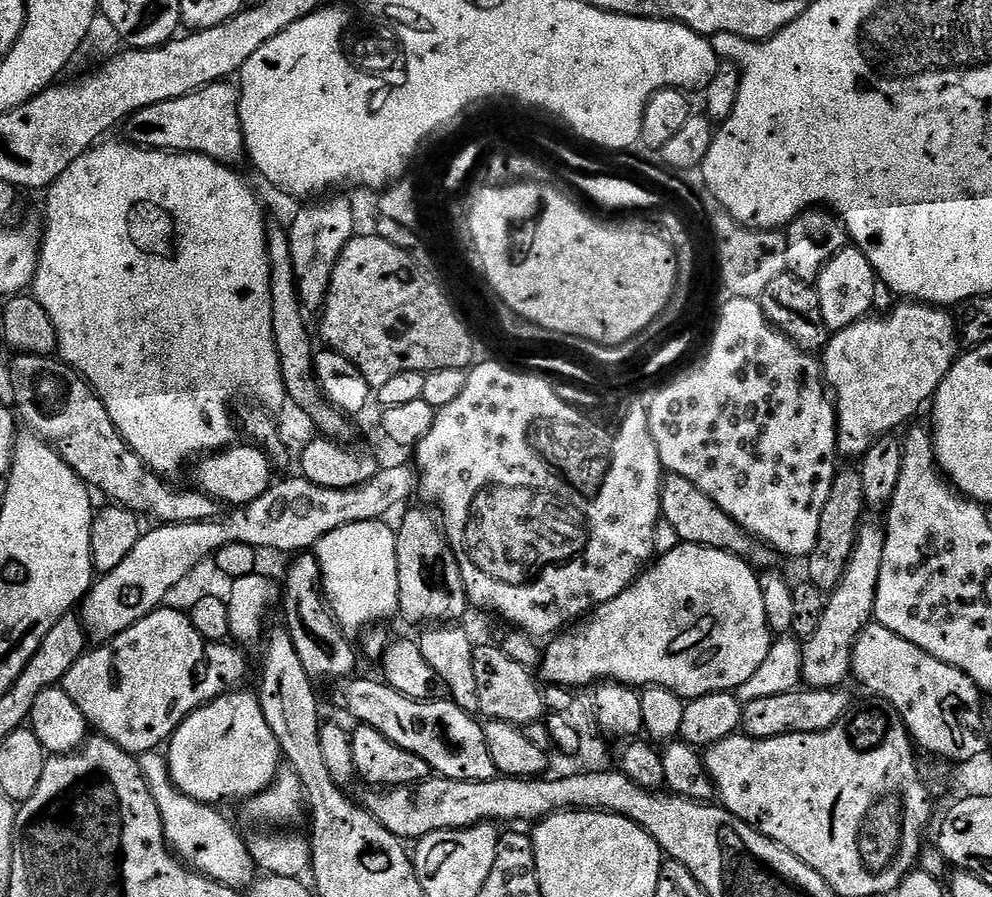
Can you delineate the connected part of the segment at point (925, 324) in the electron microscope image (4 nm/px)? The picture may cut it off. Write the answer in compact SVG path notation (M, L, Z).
M900 302L883 314L873 315L871 318L859 320L854 326L850 326L841 332L831 333L829 342L822 350L822 367L824 370L824 378L827 387L834 393L834 403L836 406L836 446L841 457L853 456L859 458L866 454L866 450L870 450L870 446L874 446L874 442L879 436L886 436L895 433L895 428L903 426L907 420L915 421L915 416L919 414L920 407L927 405L935 396L938 386L942 386L942 378L946 378L946 374L952 365L958 359L958 351L956 352L956 340L958 344L958 324L954 319L952 321L951 311L945 310L940 306L931 304L921 304L919 302Z

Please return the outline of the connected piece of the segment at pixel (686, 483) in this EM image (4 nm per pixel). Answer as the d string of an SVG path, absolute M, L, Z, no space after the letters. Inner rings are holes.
M675 474L665 475L664 488L660 491L660 511L662 518L674 526L678 538L685 544L702 544L705 548L721 548L723 552L733 552L757 570L772 570L777 567L778 556L773 549L738 526L738 522L734 522L730 514L726 514L709 496L702 494L702 490L694 486L694 482L686 478Z

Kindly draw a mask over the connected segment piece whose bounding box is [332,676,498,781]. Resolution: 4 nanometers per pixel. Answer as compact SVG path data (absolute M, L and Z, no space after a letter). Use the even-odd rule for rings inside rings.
M342 678L333 685L333 704L348 712L357 723L363 723L378 730L390 742L400 749L422 758L433 770L435 775L448 777L458 781L488 781L497 777L497 770L490 758L489 747L486 746L483 725L471 713L462 710L449 699L436 698L431 701L414 700L399 694L384 681L364 680L358 678Z

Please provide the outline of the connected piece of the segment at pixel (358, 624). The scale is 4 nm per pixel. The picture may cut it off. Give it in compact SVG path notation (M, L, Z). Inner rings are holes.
M384 520L370 522L354 522L350 526L342 526L334 530L330 537L332 556L319 557L320 583L324 589L332 615L336 617L345 633L357 634L371 629L379 620L388 620L402 608L402 578L398 574L398 550L396 549L396 528Z

